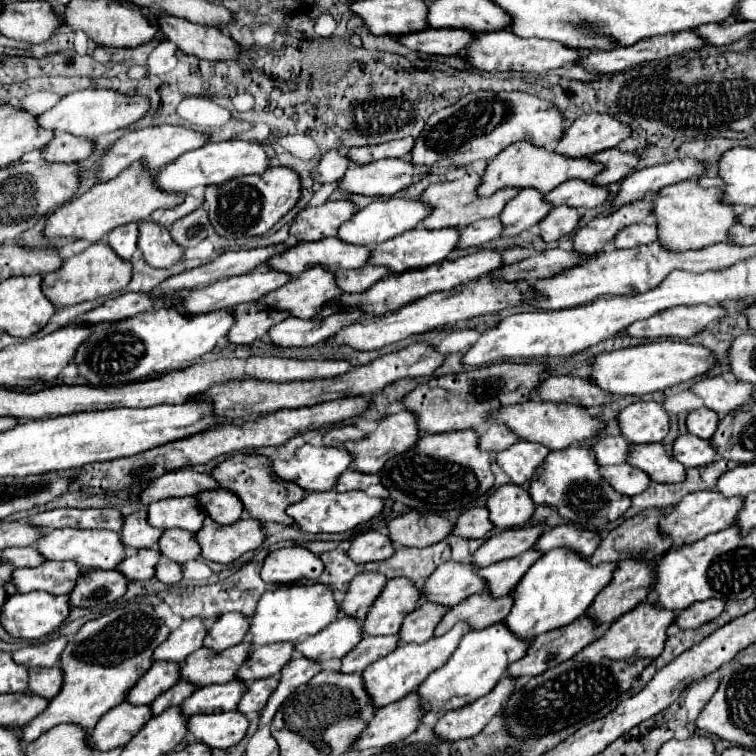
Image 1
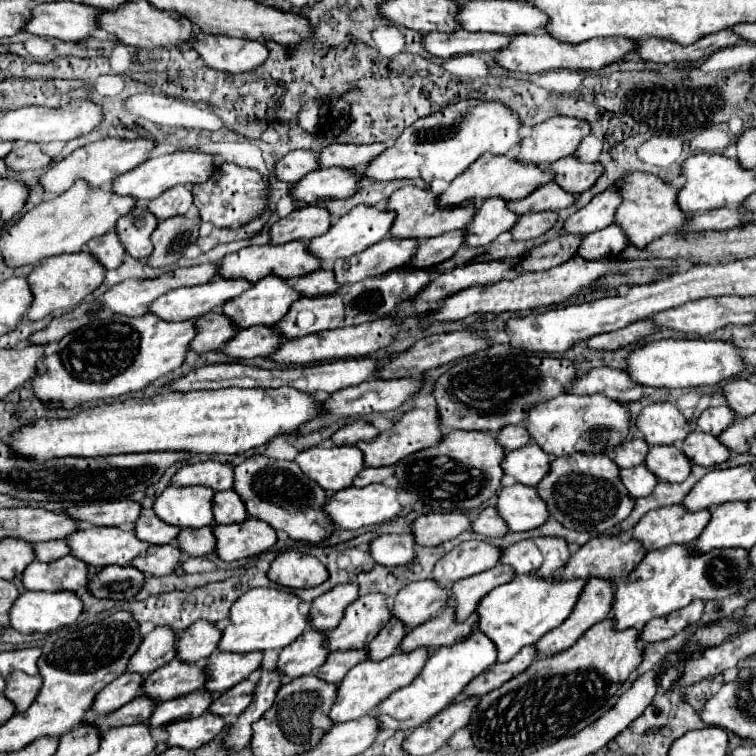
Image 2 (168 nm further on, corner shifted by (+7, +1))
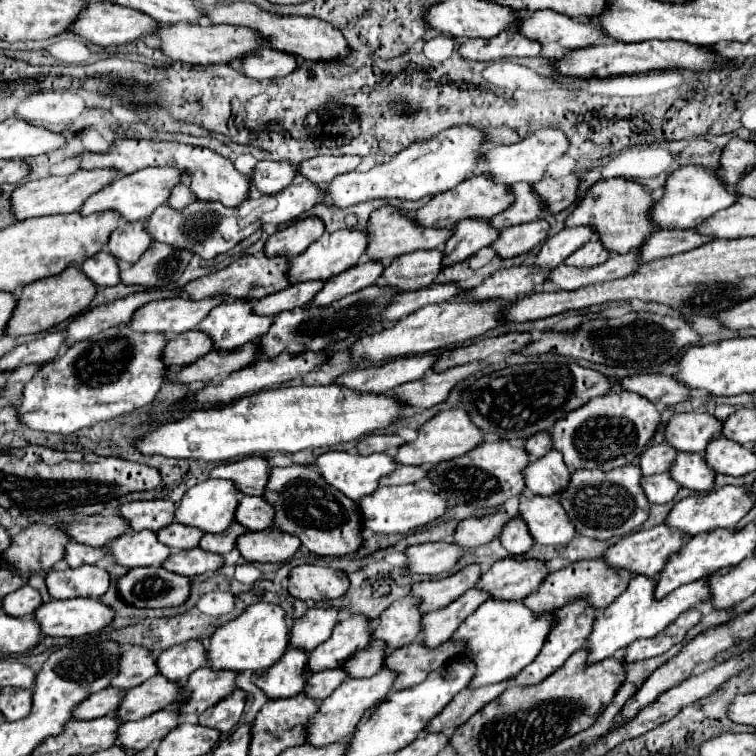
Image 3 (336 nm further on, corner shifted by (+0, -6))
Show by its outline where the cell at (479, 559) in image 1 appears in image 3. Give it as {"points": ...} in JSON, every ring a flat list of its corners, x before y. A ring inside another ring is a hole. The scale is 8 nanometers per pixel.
{"points":[[470,563,462,571,450,575,450,577,414,583,412,595,422,597,422,611,430,613,430,611,446,607,448,603,458,599,462,593,476,587,480,577,482,577,482,567,478,563]]}

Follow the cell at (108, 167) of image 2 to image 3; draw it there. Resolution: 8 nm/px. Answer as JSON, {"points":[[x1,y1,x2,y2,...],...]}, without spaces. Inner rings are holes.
{"points":[[78,169,72,175,52,175,46,179,28,181,12,193,14,215,16,219,28,219,28,217,40,217,40,215,58,215,58,213,78,211,82,207,82,201,86,201,86,197,98,193,98,189,104,189,116,177,120,177,116,169]]}

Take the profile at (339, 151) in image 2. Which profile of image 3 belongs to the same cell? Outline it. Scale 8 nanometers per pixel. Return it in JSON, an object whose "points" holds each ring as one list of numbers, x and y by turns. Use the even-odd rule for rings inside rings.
{"points":[[338,155,338,157,312,157,300,165,300,173,316,185,328,185,334,177,350,173,358,167,362,159,358,155]]}

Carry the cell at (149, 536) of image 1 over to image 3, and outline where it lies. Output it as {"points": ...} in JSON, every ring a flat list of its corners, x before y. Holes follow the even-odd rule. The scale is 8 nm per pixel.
{"points":[[174,521,170,527,158,531,158,541,162,541,172,551,186,551,190,547,196,547,198,541,202,539,202,535,204,533,200,529,186,527,186,525,180,525]]}

